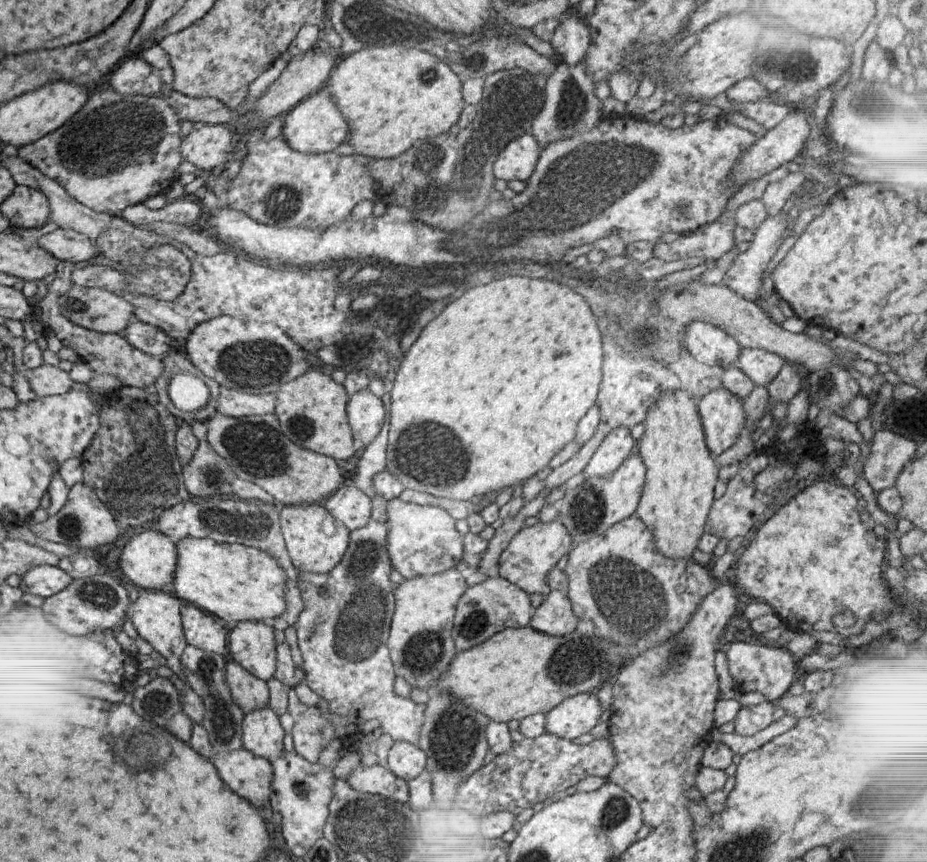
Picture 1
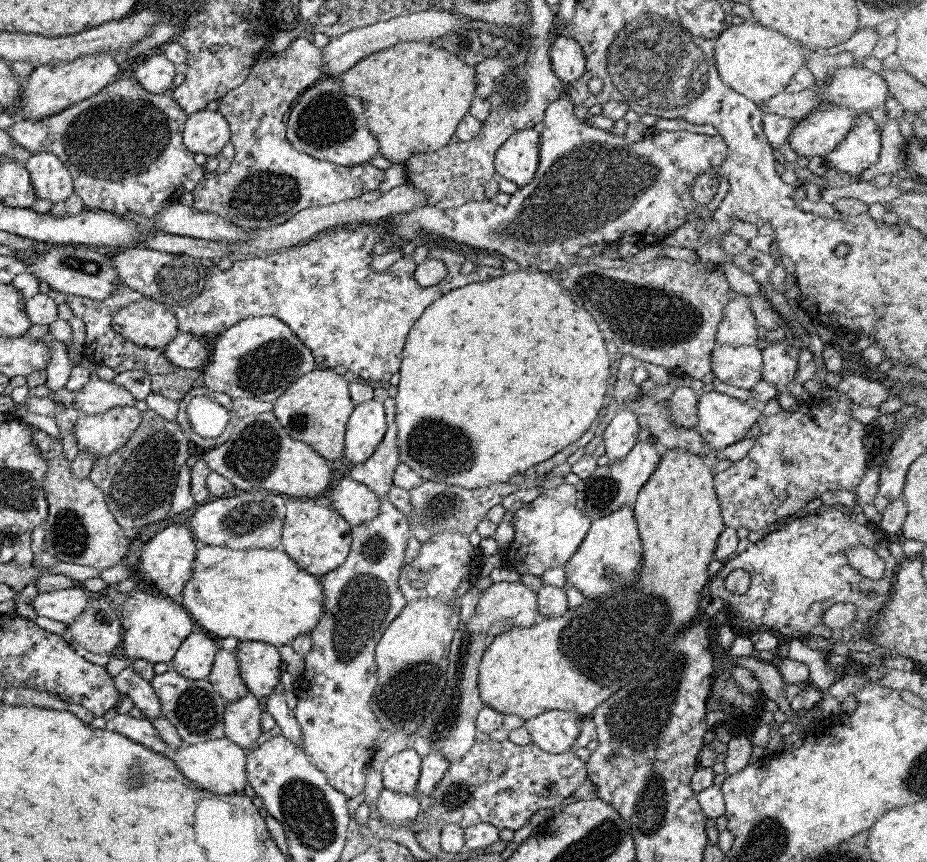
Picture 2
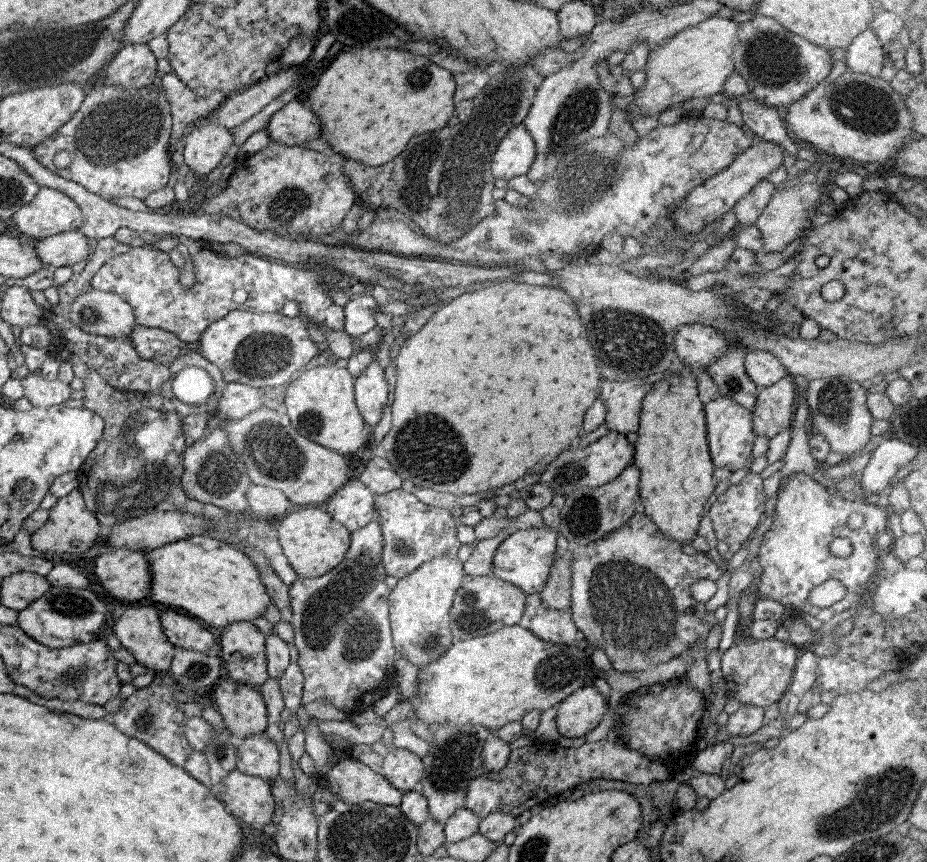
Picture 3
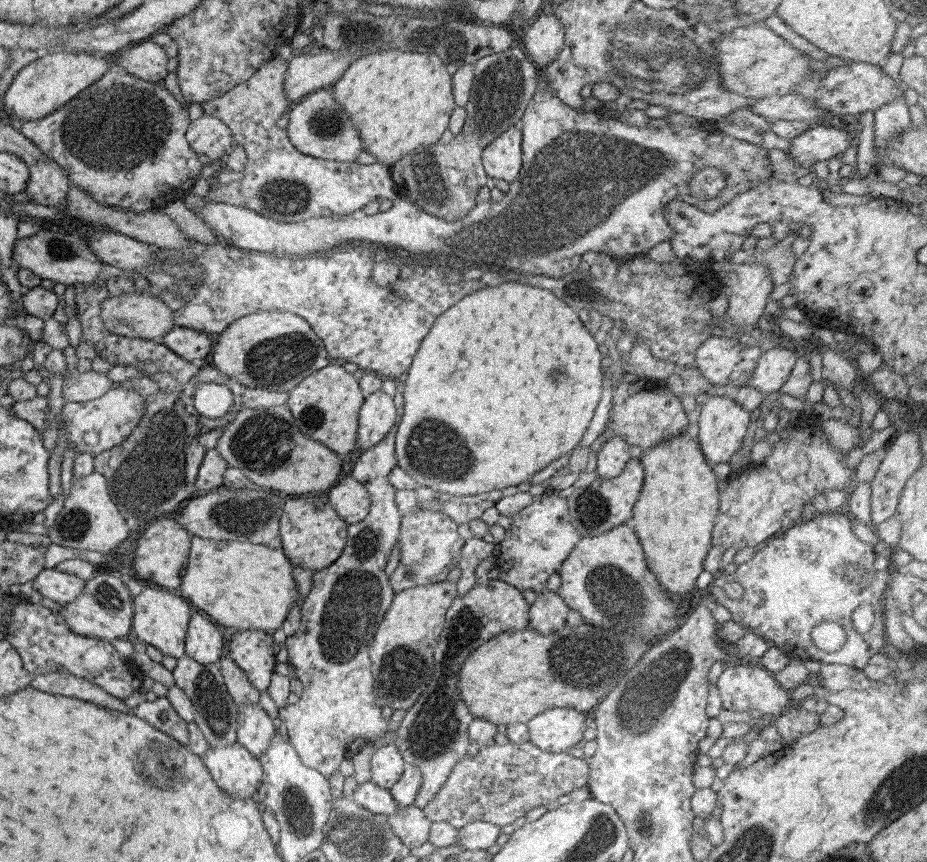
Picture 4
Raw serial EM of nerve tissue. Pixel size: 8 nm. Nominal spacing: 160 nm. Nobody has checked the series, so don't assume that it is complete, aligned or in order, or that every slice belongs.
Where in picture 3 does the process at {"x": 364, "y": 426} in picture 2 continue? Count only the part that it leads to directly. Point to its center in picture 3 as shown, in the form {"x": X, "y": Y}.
{"x": 371, "y": 388}

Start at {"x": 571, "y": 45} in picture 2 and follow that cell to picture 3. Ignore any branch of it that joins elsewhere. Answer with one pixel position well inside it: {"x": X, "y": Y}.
{"x": 576, "y": 19}

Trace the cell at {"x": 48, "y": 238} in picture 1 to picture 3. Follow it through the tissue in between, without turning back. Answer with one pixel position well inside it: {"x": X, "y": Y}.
{"x": 66, "y": 249}

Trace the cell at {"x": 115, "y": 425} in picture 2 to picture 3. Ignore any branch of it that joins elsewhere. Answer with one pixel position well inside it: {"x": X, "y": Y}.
{"x": 40, "y": 445}

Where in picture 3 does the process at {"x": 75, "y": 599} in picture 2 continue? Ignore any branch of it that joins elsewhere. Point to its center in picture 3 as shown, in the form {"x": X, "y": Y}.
{"x": 16, "y": 592}

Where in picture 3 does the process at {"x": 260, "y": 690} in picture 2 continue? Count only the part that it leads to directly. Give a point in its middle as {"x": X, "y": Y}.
{"x": 244, "y": 647}

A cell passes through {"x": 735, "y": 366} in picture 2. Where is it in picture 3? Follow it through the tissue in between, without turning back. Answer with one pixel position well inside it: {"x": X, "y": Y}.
{"x": 698, "y": 346}

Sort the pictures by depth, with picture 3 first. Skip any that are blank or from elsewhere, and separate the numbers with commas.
3, 1, 4, 2

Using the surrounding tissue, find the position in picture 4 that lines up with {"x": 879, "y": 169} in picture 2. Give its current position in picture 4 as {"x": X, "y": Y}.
{"x": 902, "y": 173}

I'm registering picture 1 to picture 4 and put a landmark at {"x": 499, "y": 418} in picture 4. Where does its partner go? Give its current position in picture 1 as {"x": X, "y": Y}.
{"x": 497, "y": 411}

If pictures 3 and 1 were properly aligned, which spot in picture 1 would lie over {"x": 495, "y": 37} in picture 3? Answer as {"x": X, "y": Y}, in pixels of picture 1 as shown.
{"x": 496, "y": 43}

